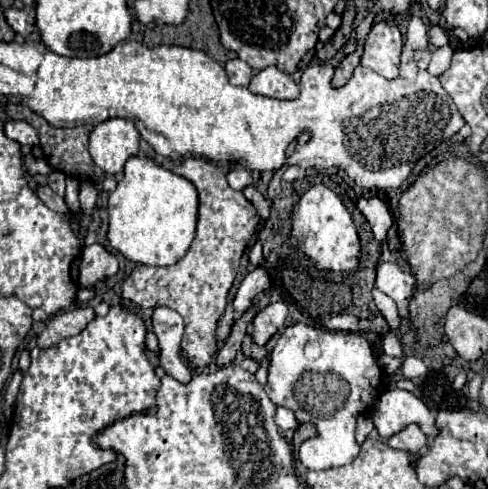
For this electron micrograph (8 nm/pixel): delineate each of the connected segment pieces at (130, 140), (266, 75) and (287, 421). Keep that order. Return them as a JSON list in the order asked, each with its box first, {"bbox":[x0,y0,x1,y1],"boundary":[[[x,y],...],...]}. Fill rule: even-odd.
[{"bbox":[90,119,140,175],"boundary":[[[108,119],[90,133],[92,161],[108,175],[120,175],[126,161],[138,155],[140,133],[128,119]]]},{"bbox":[248,67,300,99],"boundary":[[[266,67],[258,71],[248,87],[256,95],[266,95],[274,99],[296,99],[300,95],[300,87],[294,83],[294,79],[276,69],[276,67]]]},{"bbox":[276,407,298,429],"boundary":[[[278,407],[278,411],[276,411],[276,425],[280,429],[296,429],[298,423],[296,423],[296,417],[294,417],[294,413],[290,409]]]}]

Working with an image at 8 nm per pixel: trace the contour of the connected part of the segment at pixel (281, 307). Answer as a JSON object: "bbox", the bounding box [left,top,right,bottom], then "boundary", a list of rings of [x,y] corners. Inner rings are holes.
{"bbox":[252,301,288,345],"boundary":[[[274,301],[254,317],[252,339],[258,345],[266,345],[274,333],[278,333],[288,317],[288,307],[284,301]]]}

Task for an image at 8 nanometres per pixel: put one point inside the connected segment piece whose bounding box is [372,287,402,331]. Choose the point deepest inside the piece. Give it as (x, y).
(386, 306)

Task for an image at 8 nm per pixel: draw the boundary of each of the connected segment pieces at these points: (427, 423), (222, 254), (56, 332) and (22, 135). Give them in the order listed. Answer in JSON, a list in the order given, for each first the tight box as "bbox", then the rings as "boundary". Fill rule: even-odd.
[{"bbox":[372,389,440,439],"boundary":[[[400,389],[384,391],[378,397],[372,409],[372,421],[384,439],[400,433],[412,423],[416,423],[430,439],[440,433],[436,427],[436,417],[430,413],[430,409],[414,393]]]},{"bbox":[122,157,258,367],"boundary":[[[186,157],[174,173],[192,181],[198,191],[196,237],[184,259],[178,263],[170,267],[136,267],[124,281],[122,295],[142,309],[168,307],[178,311],[186,325],[182,349],[192,365],[206,367],[216,355],[216,323],[226,309],[228,291],[236,279],[240,260],[256,233],[258,213],[240,191],[234,191],[228,185],[226,173],[207,159]]]},{"bbox":[38,307,96,349],"boundary":[[[76,307],[76,309],[50,317],[50,321],[46,323],[46,329],[38,337],[38,347],[48,349],[66,337],[80,335],[94,317],[96,315],[94,315],[92,307]]]},{"bbox":[4,121,38,145],"boundary":[[[6,121],[4,133],[20,145],[38,145],[38,133],[26,121]]]}]

